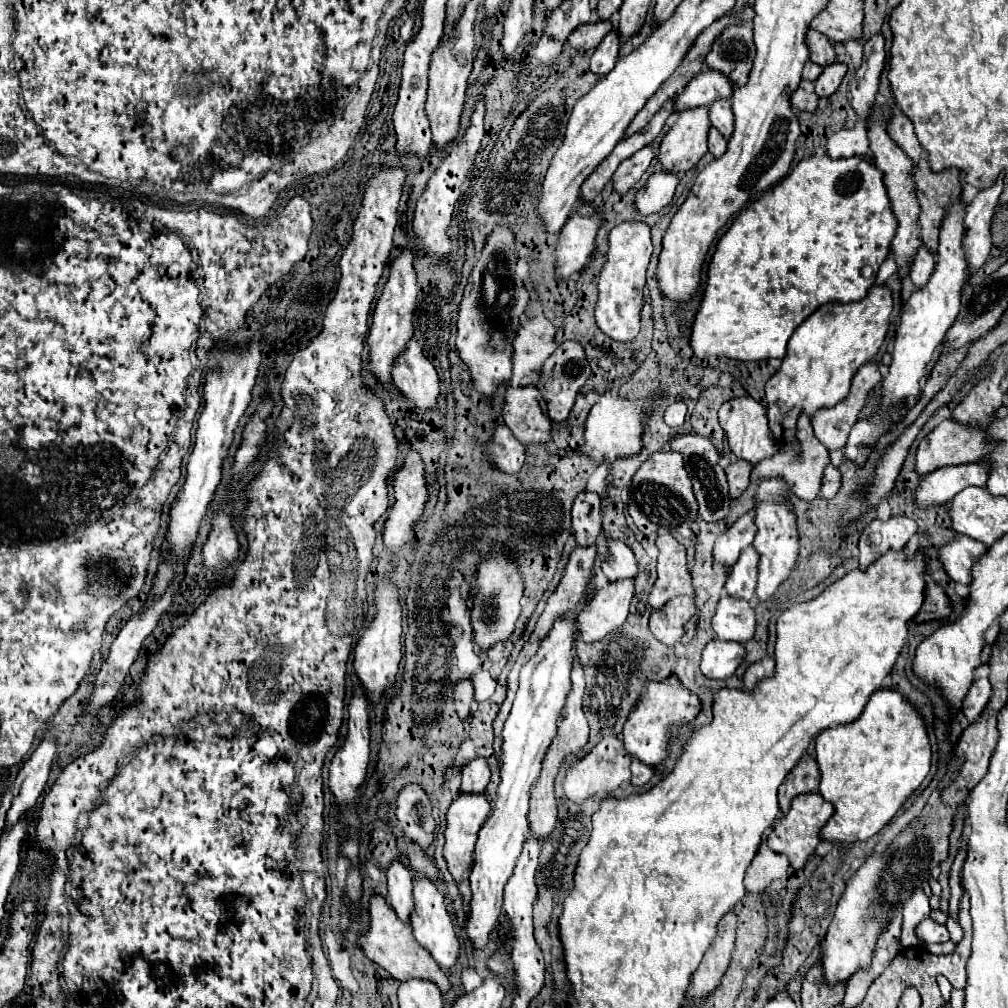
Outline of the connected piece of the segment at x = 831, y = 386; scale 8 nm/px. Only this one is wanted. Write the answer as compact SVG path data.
M873 286L859 302L821 306L805 324L801 324L801 328L797 328L797 332L793 332L781 368L765 384L767 420L777 444L785 442L795 454L801 454L801 444L797 440L799 416L807 414L813 418L817 410L833 408L847 398L855 372L881 348L891 310L893 300L887 286Z

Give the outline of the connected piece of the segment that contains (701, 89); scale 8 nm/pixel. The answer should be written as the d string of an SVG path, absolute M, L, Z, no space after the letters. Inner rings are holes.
M705 70L697 74L675 100L675 112L697 106L711 106L717 100L729 100L733 96L735 86L729 82L729 76L717 70Z

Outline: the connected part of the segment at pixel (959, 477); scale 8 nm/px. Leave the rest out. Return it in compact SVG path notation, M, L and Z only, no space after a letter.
M985 462L939 468L921 480L915 492L917 504L931 506L931 504L951 502L955 494L959 494L969 486L985 486L989 480L989 474L991 474L991 468L985 466Z

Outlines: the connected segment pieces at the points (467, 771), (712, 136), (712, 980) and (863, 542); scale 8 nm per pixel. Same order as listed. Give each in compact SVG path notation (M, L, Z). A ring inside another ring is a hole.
M475 758L461 770L461 792L465 794L483 794L489 784L489 764L483 758Z
M711 128L709 130L709 152L717 158L725 150L727 150L727 140L723 138L723 134L717 128Z
M727 912L721 924L717 926L717 936L709 950L703 956L701 966L697 968L691 986L687 990L687 1000L683 1006L691 1004L693 998L701 998L709 992L713 992L719 986L721 976L729 968L731 954L735 950L735 934L737 934L737 916L735 912Z
M891 516L889 520L873 520L859 538L859 568L865 570L871 562L883 556L887 550L905 548L907 540L917 532L917 524L911 518Z

